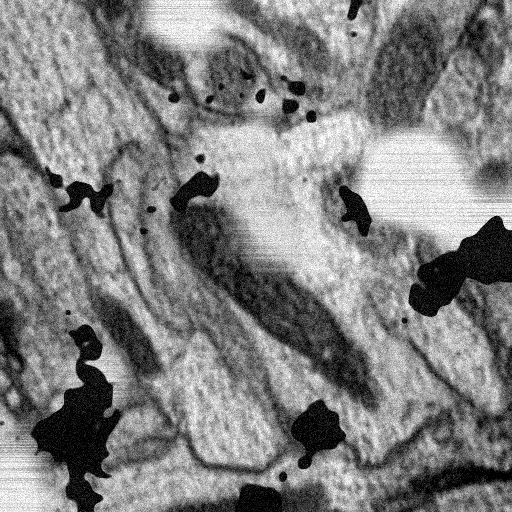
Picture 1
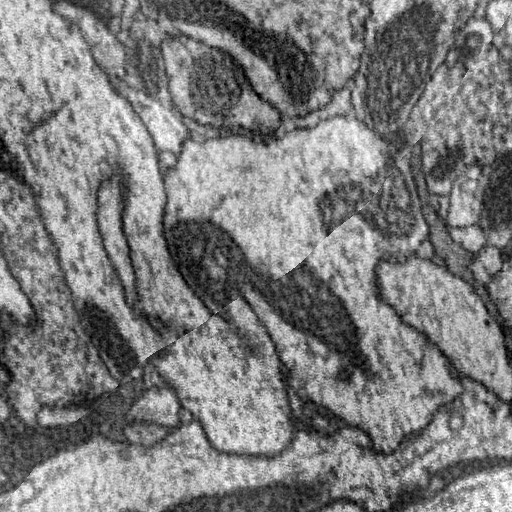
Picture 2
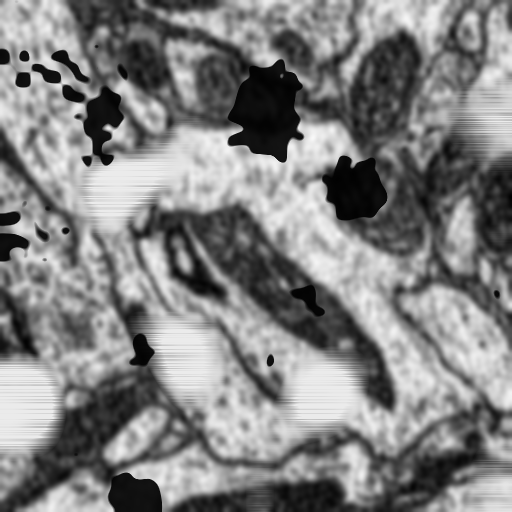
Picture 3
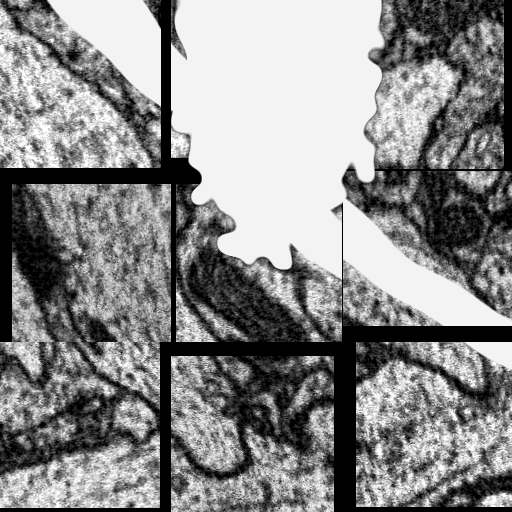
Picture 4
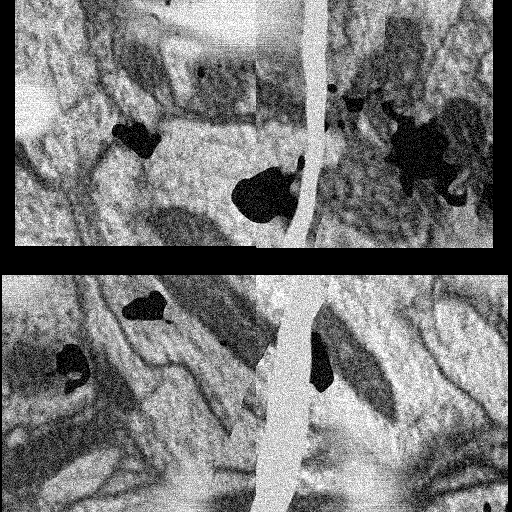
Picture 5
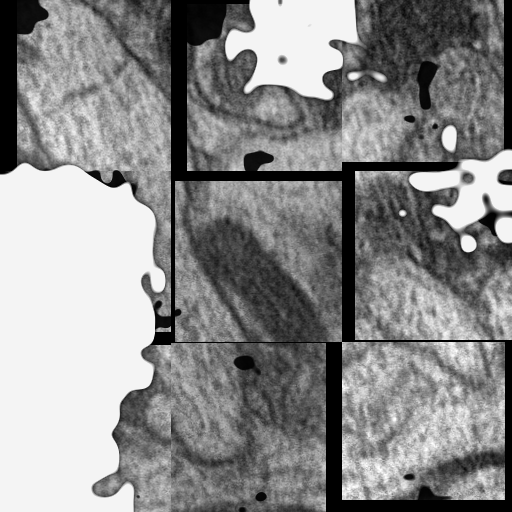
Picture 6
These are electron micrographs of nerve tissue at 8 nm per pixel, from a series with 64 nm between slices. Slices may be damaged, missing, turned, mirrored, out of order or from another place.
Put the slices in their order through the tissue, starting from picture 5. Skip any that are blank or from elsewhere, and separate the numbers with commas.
5, 3, 1, 2, 6, 4

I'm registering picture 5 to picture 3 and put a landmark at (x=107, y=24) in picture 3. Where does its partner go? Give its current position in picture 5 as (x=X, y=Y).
(x=111, y=22)

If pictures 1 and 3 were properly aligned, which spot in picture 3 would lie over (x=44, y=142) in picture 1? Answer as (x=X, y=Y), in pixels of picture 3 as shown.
(x=29, y=148)

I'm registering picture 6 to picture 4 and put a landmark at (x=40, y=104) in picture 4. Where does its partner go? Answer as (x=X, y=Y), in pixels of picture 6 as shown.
(x=90, y=80)

